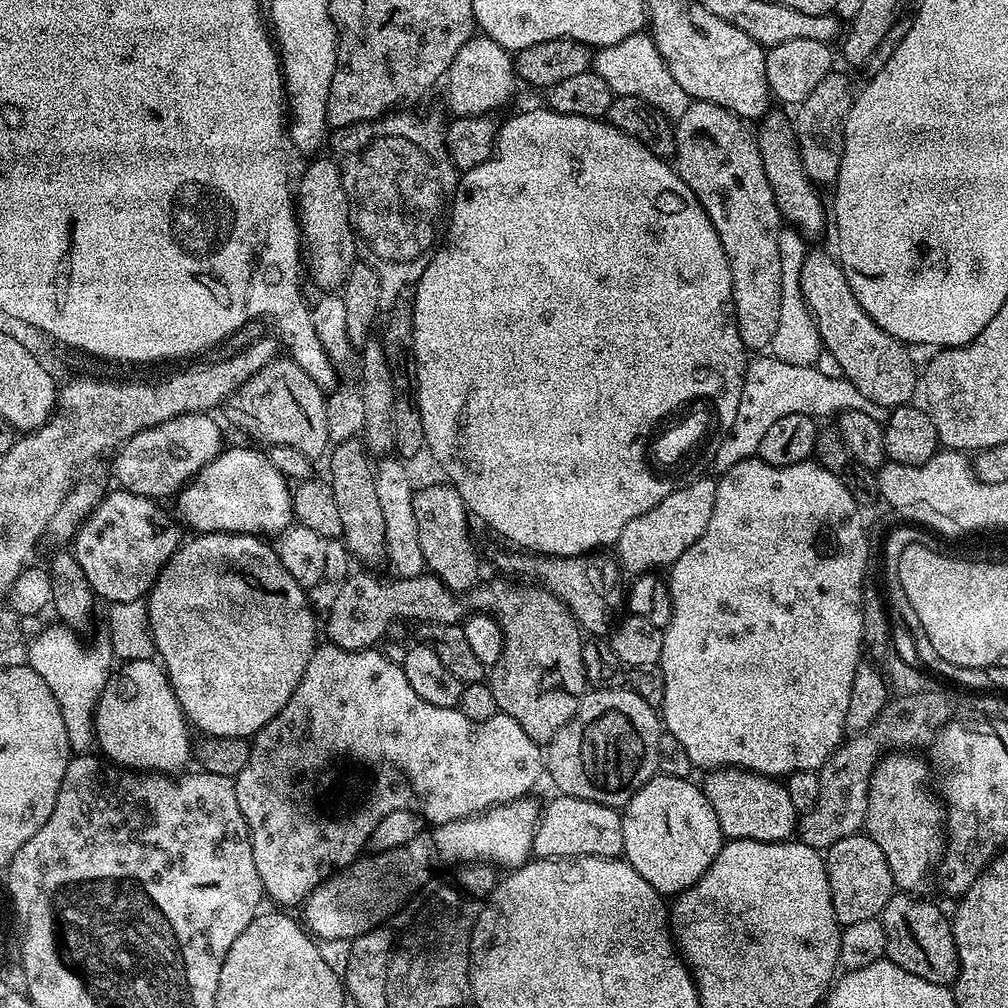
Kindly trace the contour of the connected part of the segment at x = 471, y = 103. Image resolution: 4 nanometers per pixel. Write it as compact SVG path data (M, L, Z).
M483 34L473 35L465 46L458 50L454 62L448 68L446 85L448 84L448 102L455 117L481 116L494 112L494 108L504 105L510 98L516 83L515 67L508 50L498 46L493 39Z

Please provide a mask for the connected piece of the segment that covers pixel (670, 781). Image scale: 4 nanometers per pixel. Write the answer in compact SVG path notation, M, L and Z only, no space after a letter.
M657 774L622 808L623 859L664 898L675 897L694 886L720 853L722 833L718 818L703 791L692 783L691 779Z

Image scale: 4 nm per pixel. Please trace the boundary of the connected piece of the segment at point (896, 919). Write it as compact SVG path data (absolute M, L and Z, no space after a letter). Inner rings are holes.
M897 891L886 902L882 919L886 930L886 956L893 960L902 970L914 974L918 978L926 978L926 982L935 984L951 985L960 972L960 959L956 949L956 935L952 932L953 921L944 917L944 912L936 904L931 904L928 900L920 900L919 895Z

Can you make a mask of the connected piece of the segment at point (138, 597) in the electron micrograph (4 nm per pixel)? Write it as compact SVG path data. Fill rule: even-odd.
M115 490L103 497L100 503L92 509L90 515L84 518L74 537L74 555L78 566L82 566L82 574L90 582L93 593L101 601L112 600L113 605L143 601L152 590L160 576L160 571L168 565L168 560L174 555L182 543L182 528L174 522L173 517L163 512L157 501L149 500L147 496L130 494L123 490Z

